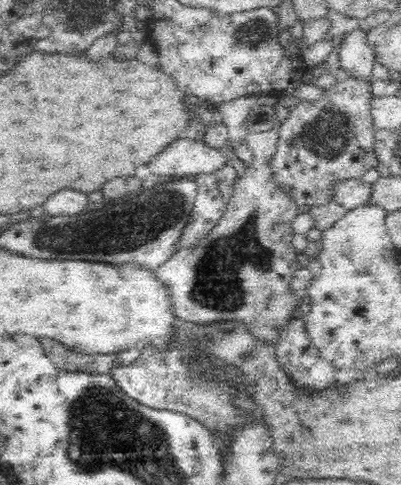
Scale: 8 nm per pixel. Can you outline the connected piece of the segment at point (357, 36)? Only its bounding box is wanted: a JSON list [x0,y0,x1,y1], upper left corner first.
[338,28,376,83]

